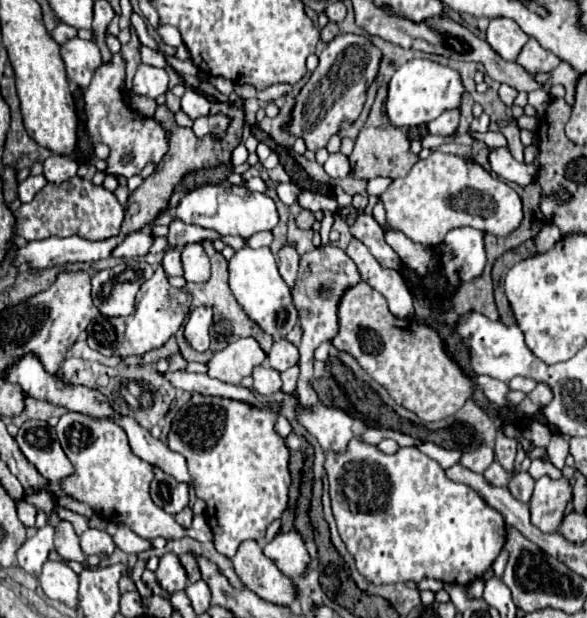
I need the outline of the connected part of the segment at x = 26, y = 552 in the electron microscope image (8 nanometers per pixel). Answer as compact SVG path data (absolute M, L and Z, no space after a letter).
M45 526L41 528L33 538L27 538L21 546L19 546L19 552L17 552L17 564L37 576L49 556L49 550L53 548L53 526Z

